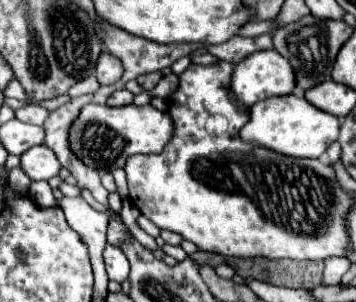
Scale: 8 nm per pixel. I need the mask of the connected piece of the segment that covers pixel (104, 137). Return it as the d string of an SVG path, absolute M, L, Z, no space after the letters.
M86 104L78 120L70 126L70 150L92 170L112 172L124 168L126 158L134 154L158 154L172 138L172 118L154 106L122 106L110 108L100 104Z

